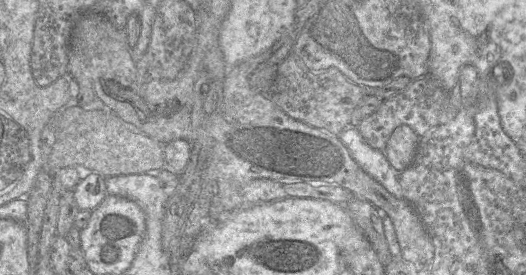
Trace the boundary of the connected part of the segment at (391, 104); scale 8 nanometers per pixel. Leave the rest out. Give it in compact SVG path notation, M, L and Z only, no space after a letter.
M428 72L417 79L411 80L410 84L401 93L384 100L379 108L374 113L362 120L361 123L356 126L356 128L368 145L374 149L385 152L384 150L387 142L396 127L400 125L410 126L420 139L420 137L424 136L433 128L453 120L457 112L458 109L455 109L455 106L452 104L450 91L446 90L439 80Z

